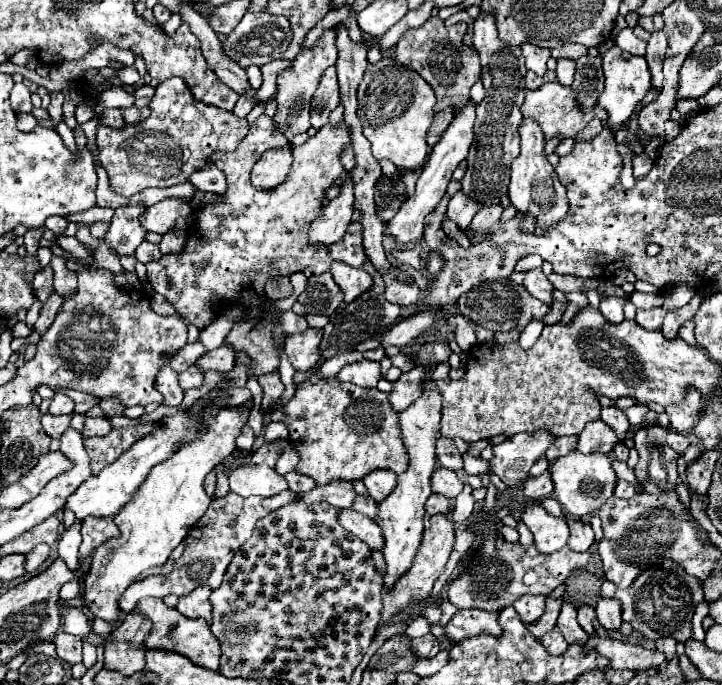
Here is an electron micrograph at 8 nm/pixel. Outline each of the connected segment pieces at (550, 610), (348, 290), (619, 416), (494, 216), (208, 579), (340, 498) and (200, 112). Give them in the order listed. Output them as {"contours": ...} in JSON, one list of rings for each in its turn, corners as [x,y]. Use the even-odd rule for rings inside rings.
{"contours":[[[[546,600],[546,610],[544,614],[532,622],[532,624],[526,624],[526,628],[540,640],[544,634],[548,634],[554,626],[556,626],[556,620],[558,620],[558,612],[560,612],[560,604],[562,600]]],[[[332,262],[330,272],[334,276],[334,282],[344,292],[344,302],[350,302],[352,298],[360,296],[368,286],[372,286],[372,276],[364,270],[356,270],[356,268],[348,268],[346,264]]],[[[606,406],[606,424],[608,424],[612,430],[616,430],[616,434],[618,434],[620,440],[624,440],[626,432],[628,432],[628,428],[630,428],[626,414],[624,414],[620,408],[616,408],[616,406]]],[[[492,206],[492,208],[488,208],[488,210],[482,210],[480,214],[476,214],[474,216],[474,220],[472,220],[472,224],[470,224],[470,230],[488,230],[488,228],[492,228],[498,220],[500,220],[500,216],[502,216],[502,206]]],[[[228,492],[224,498],[214,498],[210,508],[206,510],[206,514],[202,516],[202,520],[198,520],[188,534],[188,548],[184,550],[184,554],[176,560],[176,568],[166,574],[166,576],[148,576],[140,582],[134,582],[132,588],[128,588],[128,592],[124,592],[124,596],[120,598],[120,608],[124,612],[130,612],[136,608],[138,600],[142,598],[166,598],[170,594],[176,596],[186,596],[190,594],[194,588],[206,584],[212,590],[220,586],[222,576],[232,560],[232,556],[236,554],[236,550],[242,546],[244,540],[248,540],[248,536],[254,530],[254,524],[258,518],[270,514],[272,510],[294,502],[296,500],[296,492],[282,492],[276,494],[272,498],[260,498],[260,496],[250,496],[250,498],[242,498],[234,492]]],[[[332,480],[326,486],[316,486],[310,492],[302,492],[298,500],[304,500],[304,502],[332,500],[332,504],[338,506],[338,508],[350,508],[354,496],[356,496],[356,492],[354,492],[352,484],[348,484],[344,480]]],[[[178,76],[156,86],[148,108],[150,116],[146,120],[124,124],[122,128],[100,124],[96,134],[100,164],[108,172],[110,188],[126,198],[148,186],[168,188],[184,184],[194,172],[212,166],[212,152],[236,150],[250,128],[244,118],[240,120],[232,112],[196,100]]]]}

